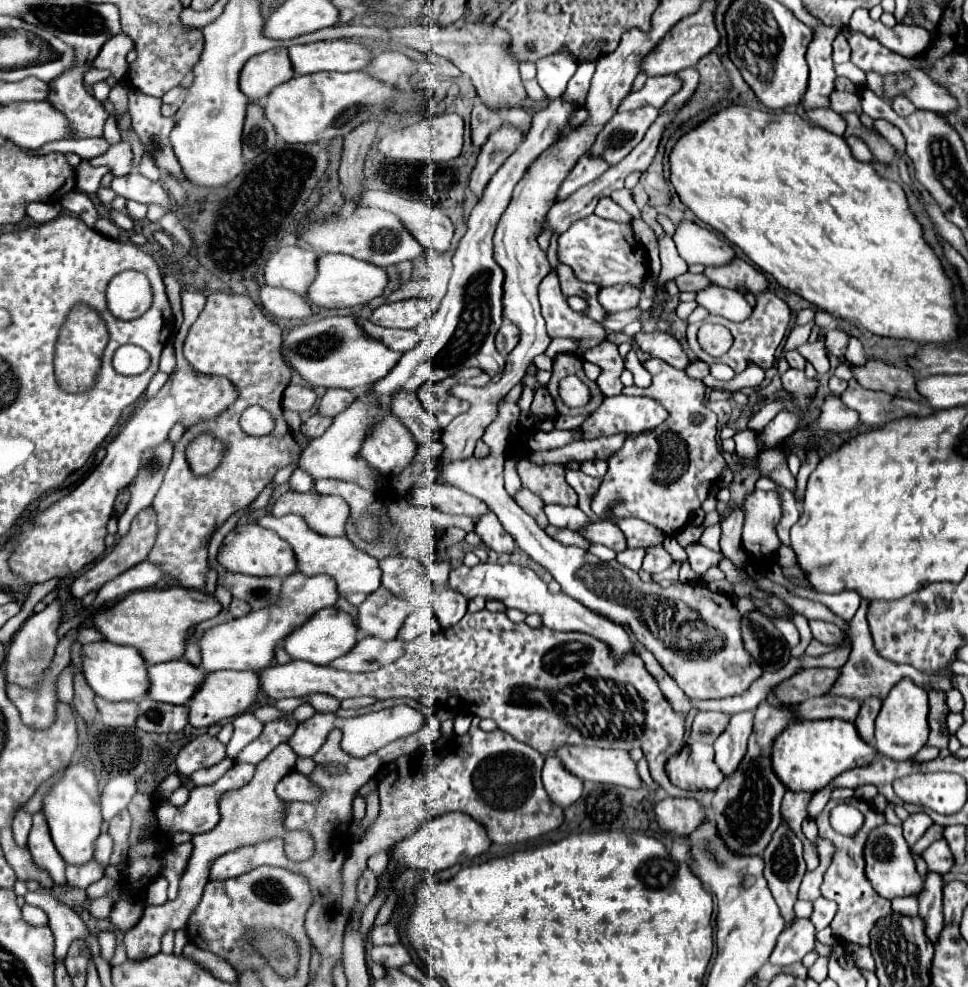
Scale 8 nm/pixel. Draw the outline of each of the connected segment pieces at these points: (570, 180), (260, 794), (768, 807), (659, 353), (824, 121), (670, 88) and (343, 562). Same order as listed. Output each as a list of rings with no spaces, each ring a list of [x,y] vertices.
[[[584,155],[584,159],[580,159],[576,163],[576,167],[570,171],[570,175],[566,177],[566,181],[562,183],[560,191],[558,191],[558,201],[564,201],[568,195],[572,195],[576,189],[580,189],[582,185],[598,179],[610,165],[596,157],[596,155]]]
[[[282,743],[264,759],[264,763],[258,763],[256,775],[246,787],[240,787],[236,791],[226,791],[224,795],[220,795],[220,801],[218,801],[220,823],[212,831],[192,837],[194,851],[192,851],[192,857],[188,861],[184,875],[182,875],[178,897],[174,901],[166,901],[160,907],[154,907],[154,905],[146,907],[140,923],[124,933],[124,945],[128,951],[128,959],[144,959],[144,957],[156,955],[160,951],[160,939],[162,939],[164,931],[168,931],[168,929],[178,931],[178,929],[186,927],[186,921],[188,921],[192,909],[198,905],[198,901],[202,897],[204,885],[208,883],[210,865],[214,863],[216,857],[224,855],[226,851],[244,847],[244,845],[254,845],[258,841],[284,835],[284,827],[280,823],[282,821],[282,799],[278,799],[274,787],[284,775],[288,775],[294,769],[294,761],[296,761],[296,753],[292,751],[292,747],[288,743]]]
[[[764,701],[754,711],[754,731],[748,741],[748,753],[744,761],[740,763],[738,771],[724,779],[720,787],[714,793],[712,809],[716,813],[716,825],[720,831],[720,837],[726,841],[726,845],[744,855],[760,855],[764,847],[768,847],[772,833],[780,825],[780,803],[782,795],[786,793],[786,787],[778,781],[778,777],[772,773],[770,767],[770,747],[776,735],[796,719],[796,711],[788,707],[772,707],[772,703]]]
[[[640,331],[634,335],[634,339],[644,353],[648,353],[652,357],[660,357],[676,369],[686,369],[690,365],[690,357],[686,355],[682,345],[670,333],[664,333],[664,331],[642,333]]]
[[[814,109],[814,111],[806,113],[806,117],[810,117],[816,125],[820,125],[820,127],[824,127],[824,129],[836,133],[836,135],[842,135],[844,129],[846,129],[844,119],[842,119],[838,113],[834,113],[832,109],[824,109],[824,111]]]
[[[662,75],[662,77],[648,77],[646,85],[624,97],[624,101],[620,103],[618,111],[634,111],[638,107],[644,105],[652,105],[652,107],[662,107],[674,93],[678,93],[682,87],[682,81],[676,75]]]
[[[264,515],[258,521],[258,525],[264,527],[264,529],[272,529],[284,541],[290,543],[290,547],[294,549],[300,573],[316,575],[316,573],[308,573],[308,571],[322,571],[322,573],[330,575],[336,581],[340,595],[344,595],[344,597],[350,595],[350,593],[366,593],[366,595],[370,595],[370,593],[374,593],[380,587],[382,571],[378,569],[378,561],[374,557],[370,557],[368,553],[356,549],[346,537],[324,537],[324,535],[318,535],[298,515],[284,515],[284,517]]]

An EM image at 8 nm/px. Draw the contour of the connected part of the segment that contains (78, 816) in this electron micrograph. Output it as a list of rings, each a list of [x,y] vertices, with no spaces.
[[[68,765],[62,777],[50,787],[50,791],[42,799],[42,813],[46,817],[52,841],[62,855],[62,859],[70,865],[82,865],[94,855],[94,841],[100,835],[100,793],[96,785],[96,777],[84,765]]]

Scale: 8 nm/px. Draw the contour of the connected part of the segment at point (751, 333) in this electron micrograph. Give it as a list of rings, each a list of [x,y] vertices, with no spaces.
[[[766,291],[766,293],[762,293],[762,295],[756,297],[754,313],[752,313],[744,323],[732,323],[732,321],[728,321],[728,319],[718,319],[718,317],[712,317],[712,315],[708,315],[708,317],[704,319],[704,323],[720,323],[720,325],[724,325],[724,327],[732,333],[734,345],[732,345],[730,351],[724,353],[722,357],[710,357],[708,353],[702,351],[702,347],[698,345],[698,339],[696,339],[696,333],[698,333],[700,323],[688,325],[688,345],[690,345],[690,349],[692,349],[702,361],[706,361],[708,365],[712,365],[712,363],[726,363],[726,365],[730,365],[736,373],[742,373],[750,361],[756,363],[756,365],[760,365],[762,369],[770,369],[770,367],[774,365],[774,353],[776,353],[776,349],[778,349],[778,345],[780,345],[780,341],[782,341],[782,337],[784,337],[784,331],[786,331],[786,327],[788,327],[788,323],[790,323],[790,309],[788,309],[788,305],[786,305],[782,299],[778,299],[772,291]]]

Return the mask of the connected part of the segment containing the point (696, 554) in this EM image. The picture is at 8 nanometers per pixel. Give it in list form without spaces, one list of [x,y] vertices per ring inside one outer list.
[[[694,543],[690,547],[686,547],[686,553],[688,553],[688,561],[694,569],[696,575],[704,575],[710,567],[718,567],[720,561],[722,561],[722,553],[716,553],[712,549],[706,549],[702,547],[700,543]]]

